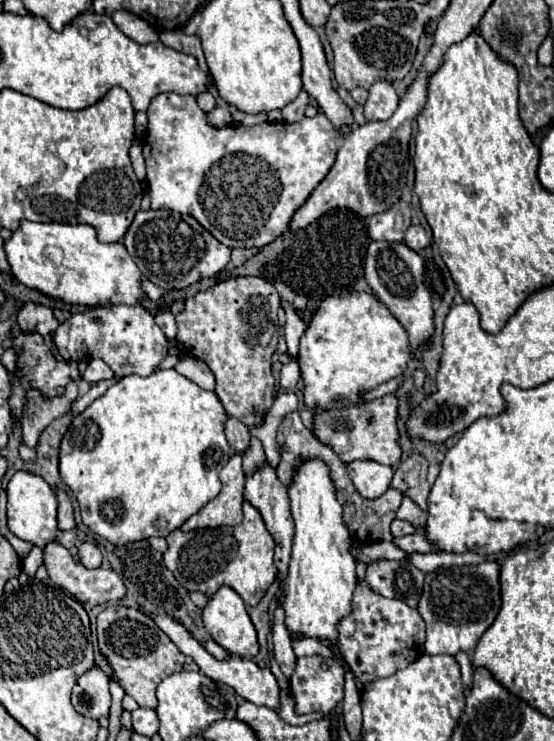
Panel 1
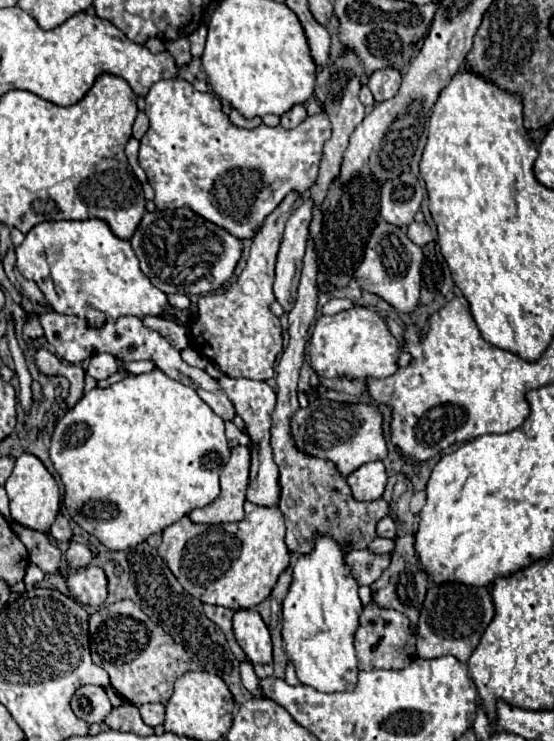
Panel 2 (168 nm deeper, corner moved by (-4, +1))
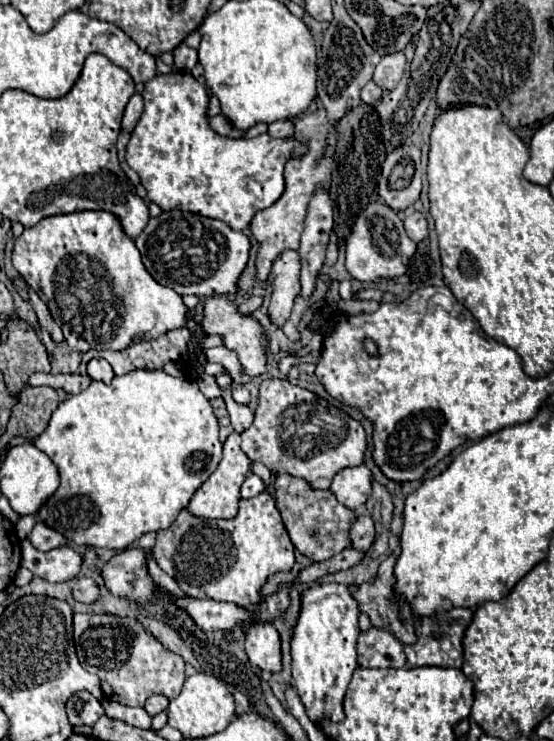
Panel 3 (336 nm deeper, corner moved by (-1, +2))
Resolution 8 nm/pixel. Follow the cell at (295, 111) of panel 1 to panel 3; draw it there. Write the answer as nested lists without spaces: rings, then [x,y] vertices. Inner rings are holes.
[[[281,119],[269,125],[269,135],[271,137],[291,137],[295,131],[295,125],[291,119]]]

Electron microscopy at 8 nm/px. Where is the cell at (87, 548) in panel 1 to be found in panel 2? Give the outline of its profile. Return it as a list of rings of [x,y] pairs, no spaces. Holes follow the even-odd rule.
[[[72,540],[68,550],[66,550],[66,554],[64,554],[64,558],[66,558],[68,568],[78,570],[78,568],[86,568],[90,564],[92,552],[90,552],[90,548],[86,544],[78,544],[78,542]]]

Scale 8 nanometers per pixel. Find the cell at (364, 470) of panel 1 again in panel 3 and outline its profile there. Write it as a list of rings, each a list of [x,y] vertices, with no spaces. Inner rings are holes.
[[[363,463],[359,467],[347,467],[339,471],[329,489],[345,507],[357,509],[371,497],[371,487],[373,487],[373,475],[371,469]]]

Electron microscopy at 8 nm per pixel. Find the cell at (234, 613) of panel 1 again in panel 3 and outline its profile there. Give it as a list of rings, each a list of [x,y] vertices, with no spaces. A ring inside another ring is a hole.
[[[255,623],[245,633],[245,651],[259,669],[281,671],[281,639],[271,623]]]

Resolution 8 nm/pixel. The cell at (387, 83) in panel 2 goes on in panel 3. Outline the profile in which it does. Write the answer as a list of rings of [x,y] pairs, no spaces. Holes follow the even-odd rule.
[[[395,53],[395,55],[387,55],[381,59],[381,63],[375,67],[373,73],[373,81],[383,89],[383,91],[391,91],[403,75],[405,69],[405,55],[403,53]]]

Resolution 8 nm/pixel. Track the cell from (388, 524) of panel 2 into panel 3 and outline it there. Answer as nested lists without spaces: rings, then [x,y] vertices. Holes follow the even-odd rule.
[[[359,515],[353,529],[351,529],[351,539],[353,539],[353,547],[367,551],[373,541],[375,541],[375,523],[373,519],[369,519],[369,515]]]

